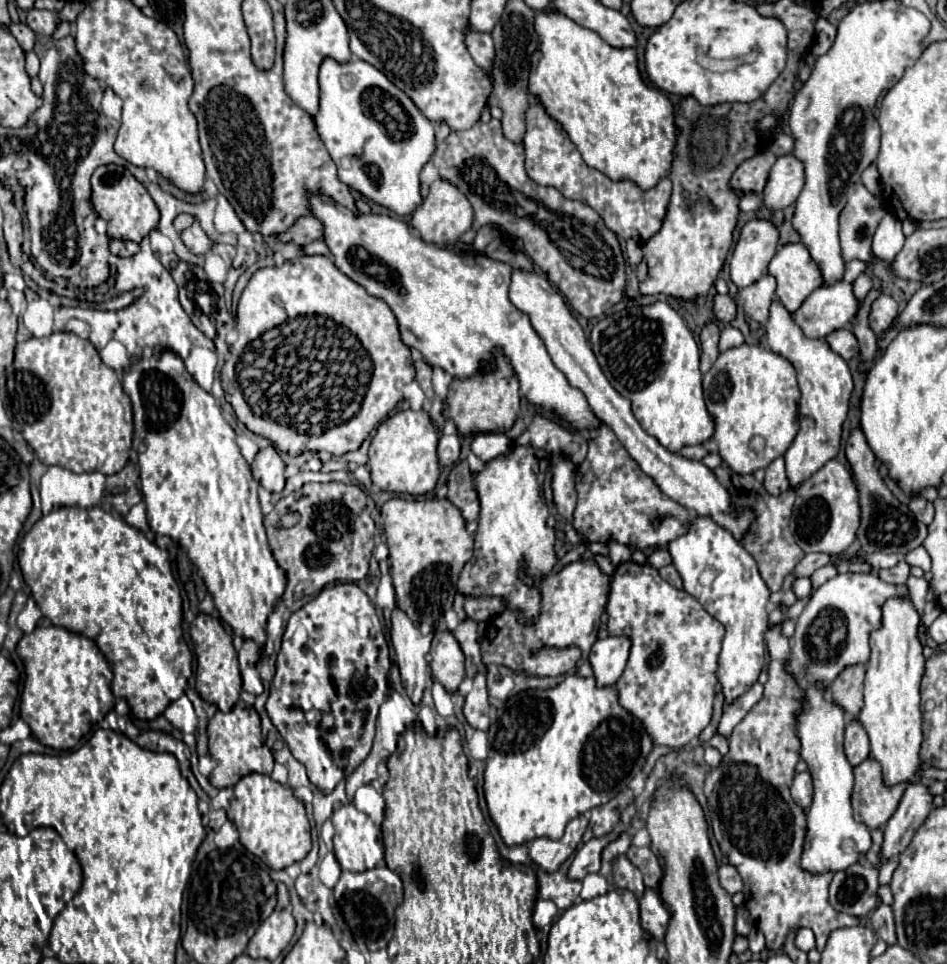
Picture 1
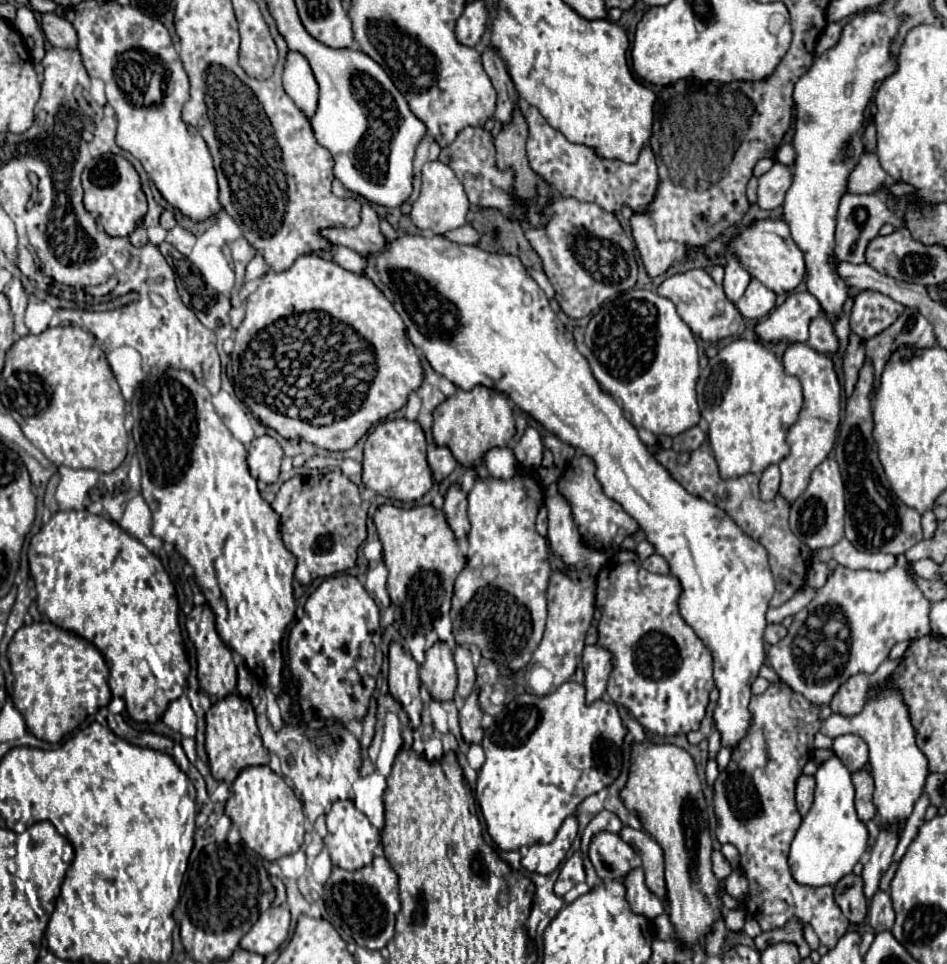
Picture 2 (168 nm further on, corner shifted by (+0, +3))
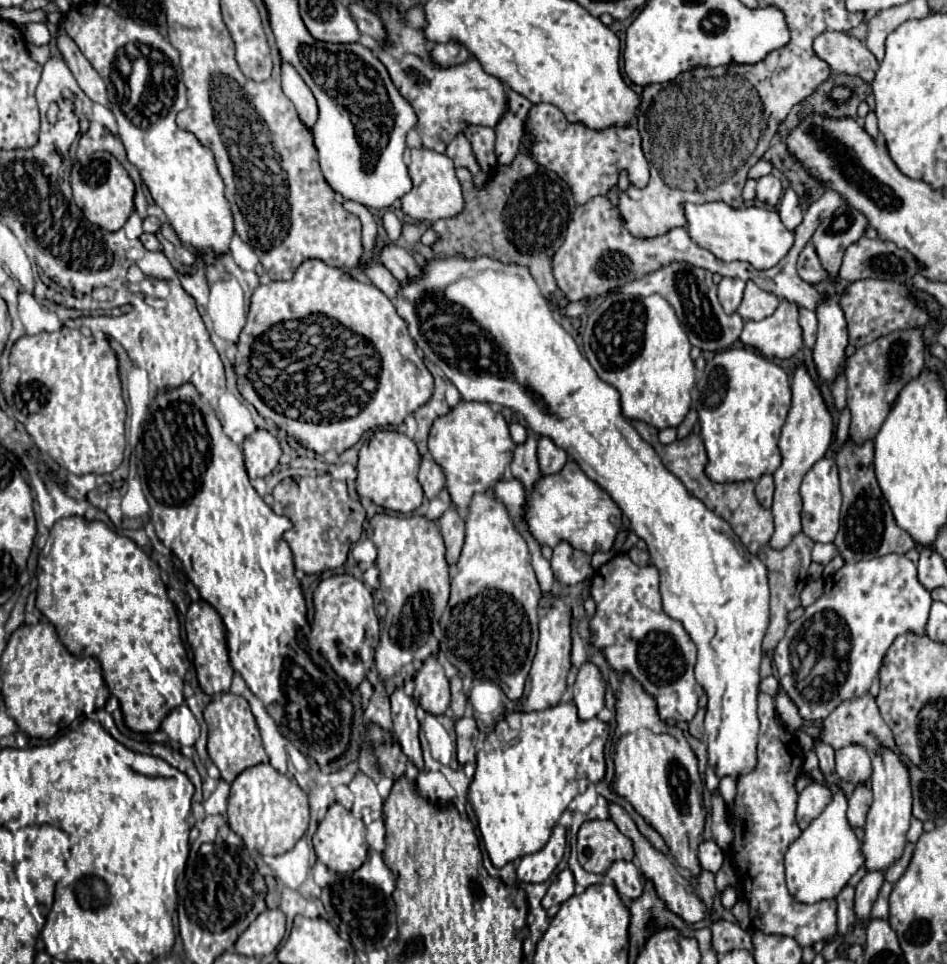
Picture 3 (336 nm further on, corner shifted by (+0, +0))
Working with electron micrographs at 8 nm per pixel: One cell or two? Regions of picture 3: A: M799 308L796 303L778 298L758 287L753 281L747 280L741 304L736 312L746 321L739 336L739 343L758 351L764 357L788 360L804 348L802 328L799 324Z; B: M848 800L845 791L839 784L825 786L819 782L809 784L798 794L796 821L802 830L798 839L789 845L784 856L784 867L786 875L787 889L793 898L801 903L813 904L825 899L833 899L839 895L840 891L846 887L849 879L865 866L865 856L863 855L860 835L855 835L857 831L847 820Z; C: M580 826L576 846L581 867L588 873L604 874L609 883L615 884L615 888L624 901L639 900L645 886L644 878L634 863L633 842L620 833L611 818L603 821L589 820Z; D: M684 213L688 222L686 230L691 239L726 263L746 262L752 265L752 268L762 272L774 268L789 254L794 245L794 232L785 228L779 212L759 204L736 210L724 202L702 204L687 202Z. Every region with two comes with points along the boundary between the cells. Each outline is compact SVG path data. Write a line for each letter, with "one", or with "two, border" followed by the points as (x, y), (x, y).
A: two, border (780, 298), (773, 312), (758, 320), (748, 320), (746, 322)
B: two, border (829, 786), (830, 799), (804, 830)
C: two, border (633, 862), (630, 860), (616, 860), (603, 873)
D: one

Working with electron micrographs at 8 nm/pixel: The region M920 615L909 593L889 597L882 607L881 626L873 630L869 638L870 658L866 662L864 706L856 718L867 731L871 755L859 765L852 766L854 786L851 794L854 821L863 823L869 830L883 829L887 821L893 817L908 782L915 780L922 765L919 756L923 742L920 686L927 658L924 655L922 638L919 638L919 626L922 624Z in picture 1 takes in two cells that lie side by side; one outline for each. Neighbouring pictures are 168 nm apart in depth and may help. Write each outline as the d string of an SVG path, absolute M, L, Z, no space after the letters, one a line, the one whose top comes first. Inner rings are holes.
M909 593L889 597L882 607L881 626L870 634L870 658L866 662L864 706L857 720L870 741L870 754L881 765L886 785L914 781L922 765L919 751L922 737L920 686L927 658L919 638L921 614Z
M871 755L859 765L852 766L852 770L854 821L863 823L869 830L883 829L899 807L908 782L886 785L881 765Z

